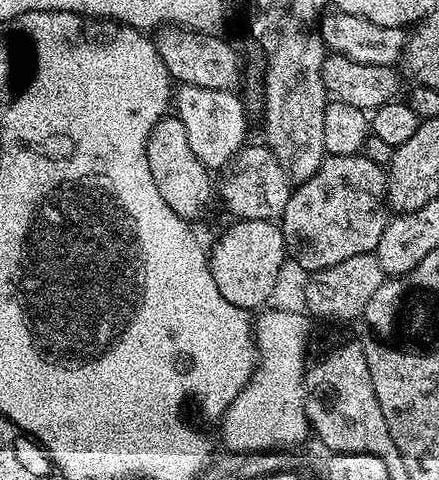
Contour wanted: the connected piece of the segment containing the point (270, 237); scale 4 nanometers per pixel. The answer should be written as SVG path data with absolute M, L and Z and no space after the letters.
M235 220L232 225L220 234L215 249L210 249L213 282L217 282L221 298L233 302L233 306L248 310L262 309L275 292L275 283L285 261L283 229L269 220Z

